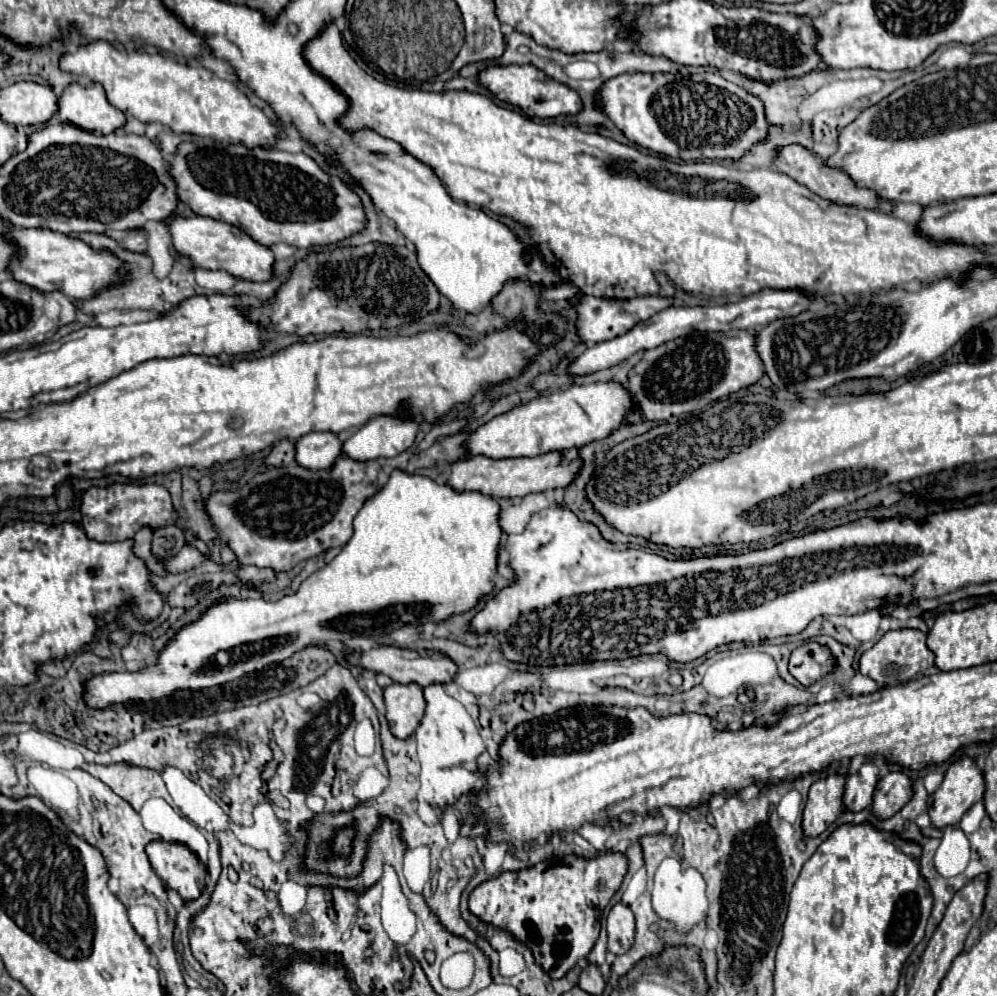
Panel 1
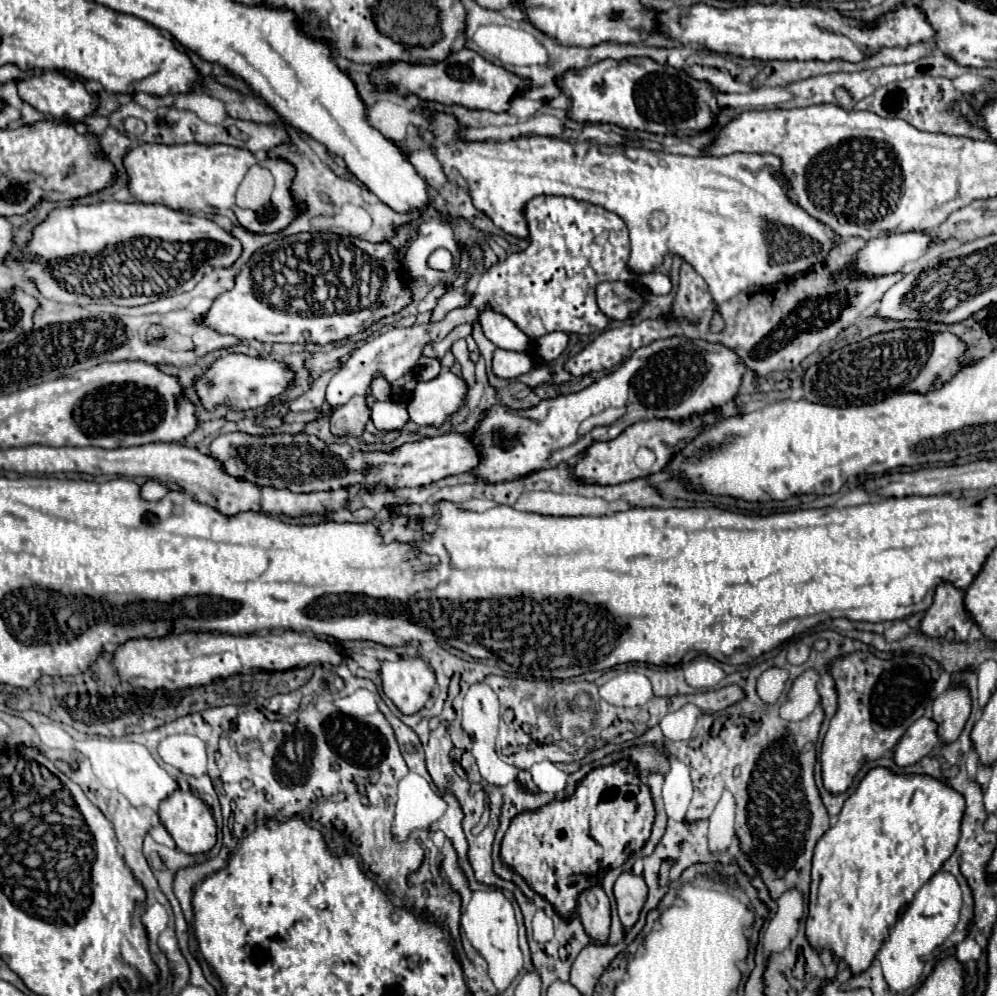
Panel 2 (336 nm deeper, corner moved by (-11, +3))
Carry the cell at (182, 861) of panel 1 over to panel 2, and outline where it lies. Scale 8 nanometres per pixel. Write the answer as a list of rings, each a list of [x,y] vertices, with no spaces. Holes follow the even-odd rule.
[[[178,789],[172,793],[168,799],[160,803],[160,821],[166,827],[166,831],[172,835],[176,847],[188,855],[198,855],[198,853],[208,853],[216,845],[216,823],[210,813],[210,809],[192,793]]]

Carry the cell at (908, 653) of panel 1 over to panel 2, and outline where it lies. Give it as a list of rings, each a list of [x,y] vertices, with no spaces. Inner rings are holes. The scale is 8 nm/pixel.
[[[940,585],[934,593],[934,603],[920,621],[920,633],[926,637],[944,637],[952,631],[952,641],[962,643],[972,627],[970,615],[962,607],[964,593],[952,585]]]

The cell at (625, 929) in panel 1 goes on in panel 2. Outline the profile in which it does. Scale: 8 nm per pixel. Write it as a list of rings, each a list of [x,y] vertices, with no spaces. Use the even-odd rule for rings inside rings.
[[[622,873],[614,883],[614,897],[618,905],[618,917],[624,929],[634,927],[640,917],[640,911],[646,903],[648,887],[642,877],[634,873]]]

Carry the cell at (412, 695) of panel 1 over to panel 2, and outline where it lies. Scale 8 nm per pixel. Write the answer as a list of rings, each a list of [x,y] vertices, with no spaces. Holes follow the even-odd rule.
[[[418,657],[384,661],[380,675],[386,697],[390,697],[404,715],[418,713],[430,699],[436,683],[432,669]]]

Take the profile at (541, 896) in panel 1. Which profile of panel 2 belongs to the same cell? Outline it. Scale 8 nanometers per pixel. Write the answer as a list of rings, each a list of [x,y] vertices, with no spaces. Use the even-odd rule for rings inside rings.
[[[622,761],[616,765],[590,771],[570,799],[554,801],[532,813],[516,815],[502,839],[500,859],[506,867],[524,877],[530,889],[536,891],[540,897],[544,897],[554,907],[554,911],[568,923],[576,915],[580,893],[598,885],[604,877],[604,871],[620,867],[622,863],[626,863],[626,859],[632,853],[640,851],[650,837],[652,823],[654,823],[654,805],[650,791],[638,779],[634,767]]]

